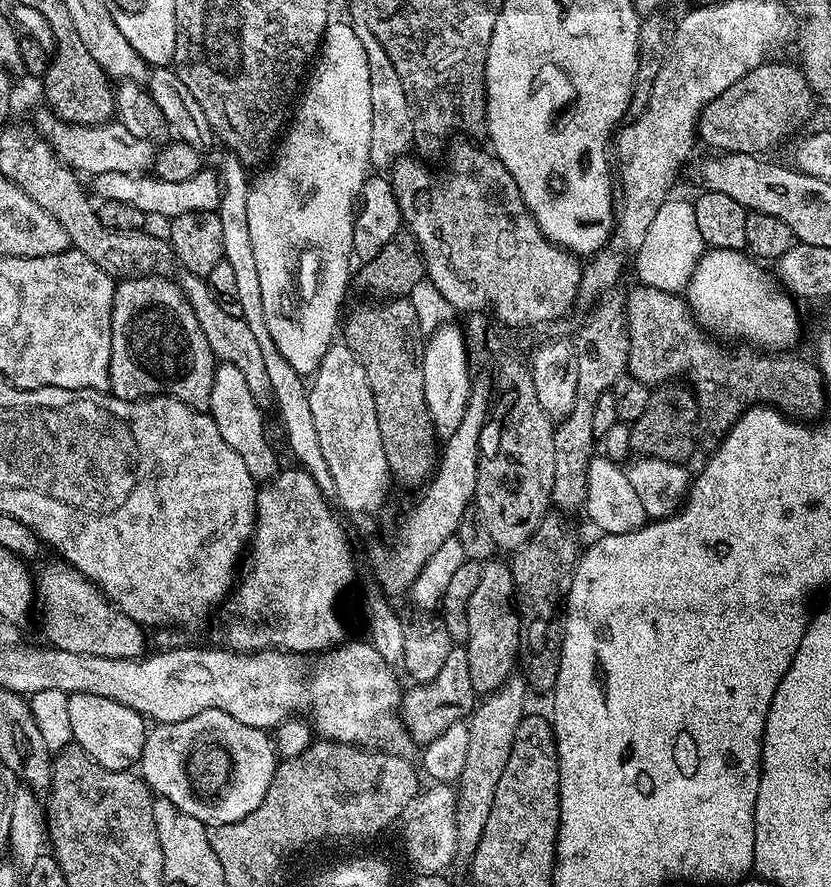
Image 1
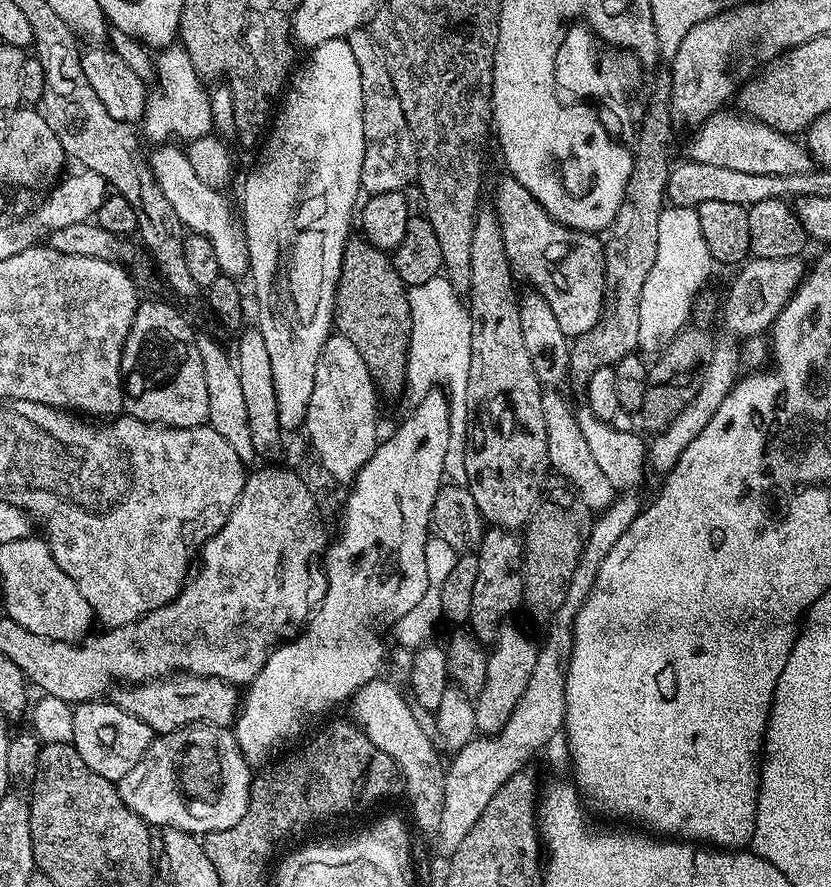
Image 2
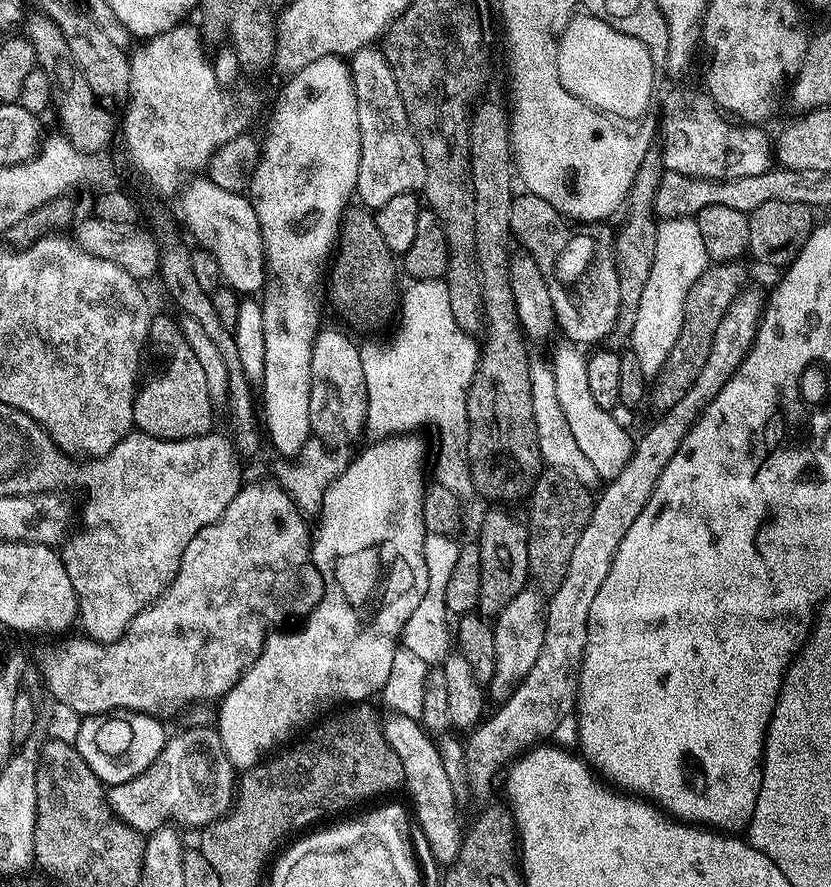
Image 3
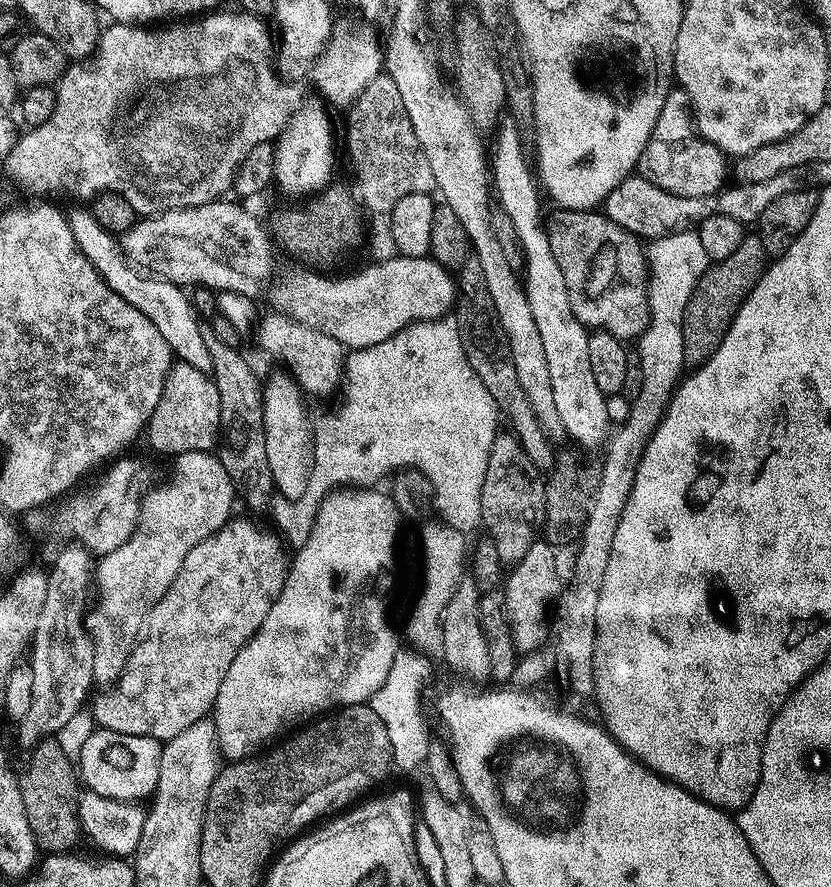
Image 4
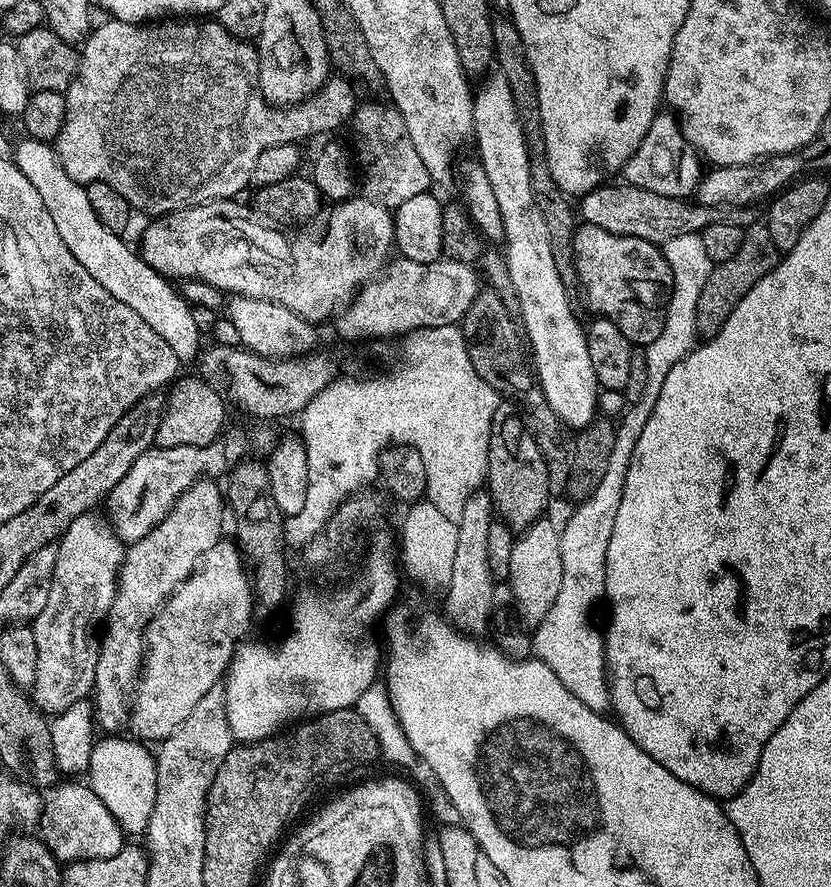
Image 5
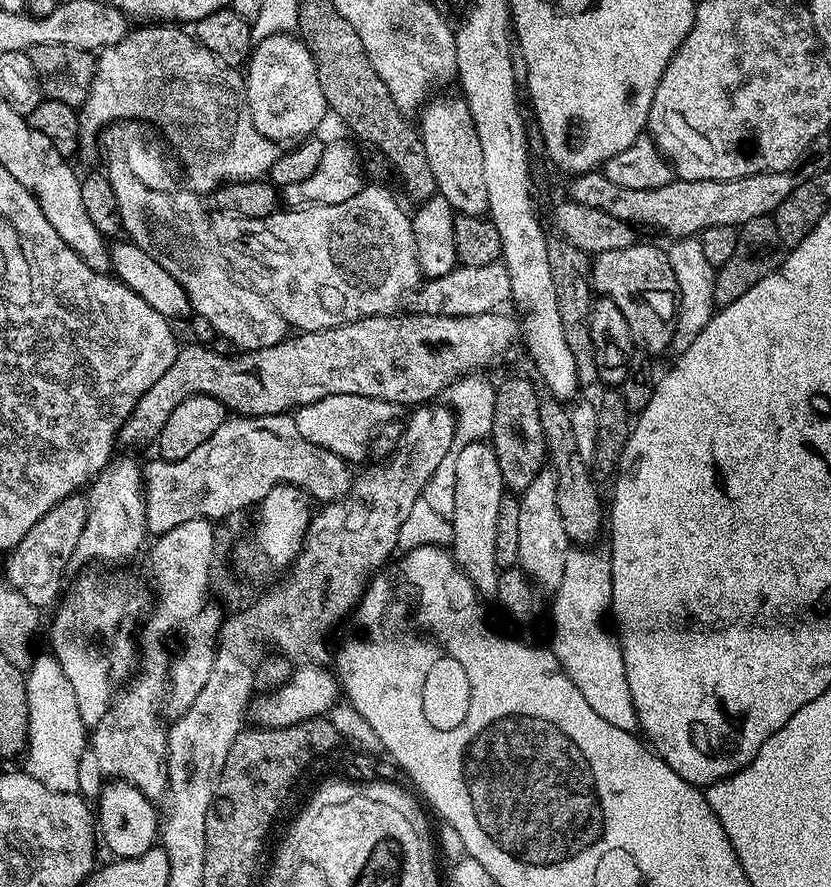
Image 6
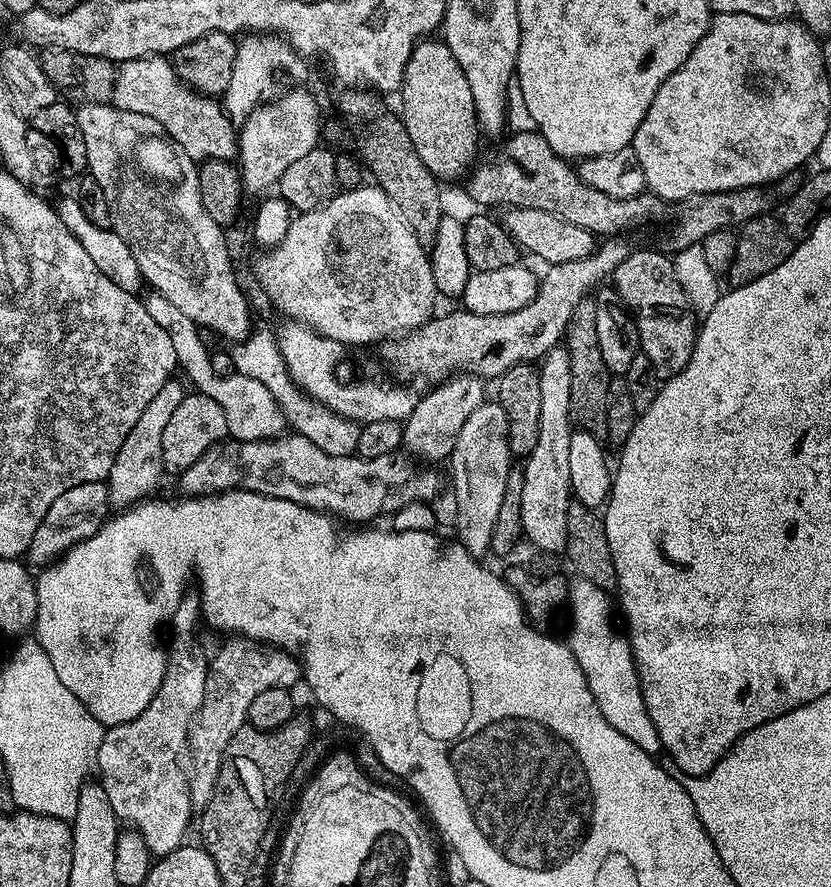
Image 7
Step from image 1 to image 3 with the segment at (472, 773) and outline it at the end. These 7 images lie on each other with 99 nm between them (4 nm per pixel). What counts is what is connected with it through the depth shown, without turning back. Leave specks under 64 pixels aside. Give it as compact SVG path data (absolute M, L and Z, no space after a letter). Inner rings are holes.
M529 586L521 590L512 601L503 608L495 617L493 634L494 634L494 651L497 658L494 662L494 674L491 681L486 684L486 692L489 697L492 696L496 702L503 702L514 694L516 687L530 674L530 669L534 667L534 661L538 654L542 654L542 638L546 638L546 614L548 613L548 596L545 595L539 587Z

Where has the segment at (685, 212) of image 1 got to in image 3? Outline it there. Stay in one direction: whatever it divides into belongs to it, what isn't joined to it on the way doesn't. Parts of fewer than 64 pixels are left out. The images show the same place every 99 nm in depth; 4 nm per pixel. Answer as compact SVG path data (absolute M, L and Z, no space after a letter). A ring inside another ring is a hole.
M683 216L657 223L650 278L646 278L646 290L642 290L642 302L638 302L636 321L630 333L630 350L638 354L644 376L655 378L666 366L666 358L670 358L670 350L674 350L674 342L678 342L678 330L682 330L686 294L708 269L709 263L706 245L702 243L702 234L693 217Z

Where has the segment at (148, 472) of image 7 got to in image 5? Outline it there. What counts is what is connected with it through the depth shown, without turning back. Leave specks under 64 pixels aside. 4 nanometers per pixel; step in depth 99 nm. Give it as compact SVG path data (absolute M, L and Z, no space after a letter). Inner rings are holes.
M91 511L74 518L60 537L56 548L54 582L50 582L46 607L30 624L34 646L38 646L38 670L34 674L30 699L41 712L52 718L65 712L74 702L88 700L93 695L100 653L98 625L102 614L108 613L114 602L116 579L120 577L124 561L124 541L116 535L107 515L96 515L95 511Z

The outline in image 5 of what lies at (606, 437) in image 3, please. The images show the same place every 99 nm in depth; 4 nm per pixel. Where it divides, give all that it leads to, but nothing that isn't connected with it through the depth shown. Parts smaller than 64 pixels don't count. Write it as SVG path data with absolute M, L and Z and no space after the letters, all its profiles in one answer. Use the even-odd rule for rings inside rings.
M499 70L493 71L493 76L487 76L483 77L484 85L475 89L472 98L474 145L480 151L479 164L483 166L486 177L490 178L491 189L505 222L506 247L502 255L508 261L512 296L520 303L518 320L530 345L535 379L540 391L546 394L546 402L550 402L550 410L554 410L569 429L579 430L598 416L598 385L594 366L590 366L590 350L586 350L586 328L576 321L576 312L568 301L569 289L558 274L558 266L554 266L554 254L550 254L546 222L542 222L542 214L538 214L538 206L534 206L526 140L510 86Z

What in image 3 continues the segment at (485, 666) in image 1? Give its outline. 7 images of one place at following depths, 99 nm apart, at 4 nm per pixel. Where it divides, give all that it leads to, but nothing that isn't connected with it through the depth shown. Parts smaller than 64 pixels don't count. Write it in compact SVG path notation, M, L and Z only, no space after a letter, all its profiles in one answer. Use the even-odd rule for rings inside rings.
M492 508L480 524L478 537L482 554L482 590L479 611L498 614L522 589L529 587L528 571L528 525L523 519L511 516L504 508Z

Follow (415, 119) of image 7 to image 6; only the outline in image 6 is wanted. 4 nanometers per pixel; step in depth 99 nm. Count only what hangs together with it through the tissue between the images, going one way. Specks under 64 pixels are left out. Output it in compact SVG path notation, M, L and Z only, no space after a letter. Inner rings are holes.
M437 95L424 105L418 118L420 140L434 174L437 193L446 198L458 214L484 216L488 212L489 199L483 174L482 142L479 141L467 100L463 95L455 95Z

